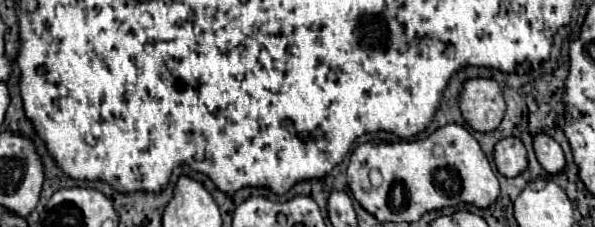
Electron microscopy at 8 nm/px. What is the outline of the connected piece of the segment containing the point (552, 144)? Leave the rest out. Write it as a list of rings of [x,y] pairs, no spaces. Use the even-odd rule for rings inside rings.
[[[537,133],[533,137],[533,149],[537,155],[537,161],[541,163],[541,167],[549,173],[559,173],[559,169],[563,169],[565,159],[563,159],[563,151],[559,147],[559,143],[555,139],[551,139],[545,133]]]

